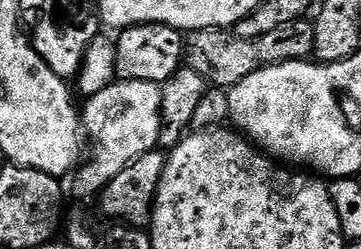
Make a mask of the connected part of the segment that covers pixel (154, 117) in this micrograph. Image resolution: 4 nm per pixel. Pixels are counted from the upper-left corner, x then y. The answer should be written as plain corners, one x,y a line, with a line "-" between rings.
114,80
84,104
85,110
83,106
80,111
81,124
88,141
90,138
97,145
97,163
90,170
82,169
72,175
73,194
77,198
100,195
125,166
145,153
156,151
161,141
161,87
156,82

